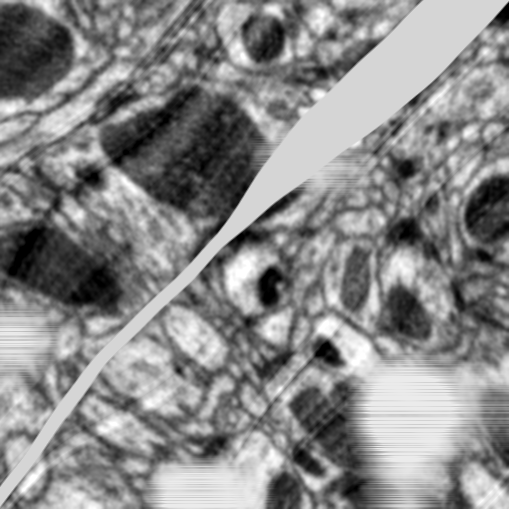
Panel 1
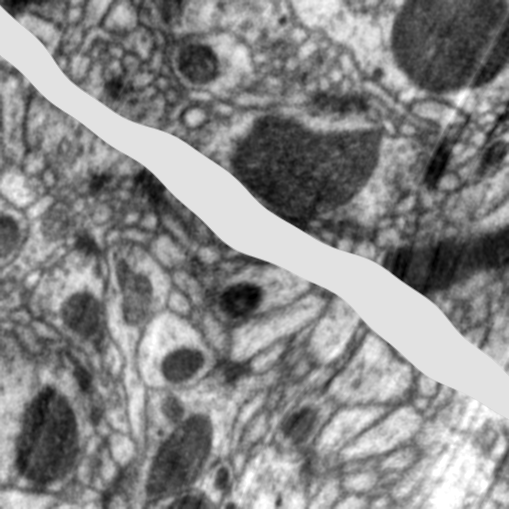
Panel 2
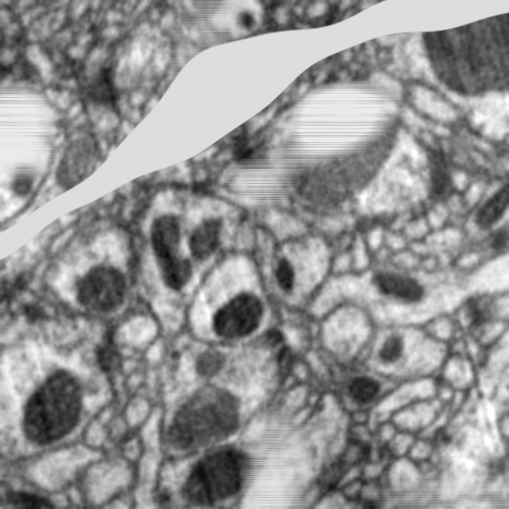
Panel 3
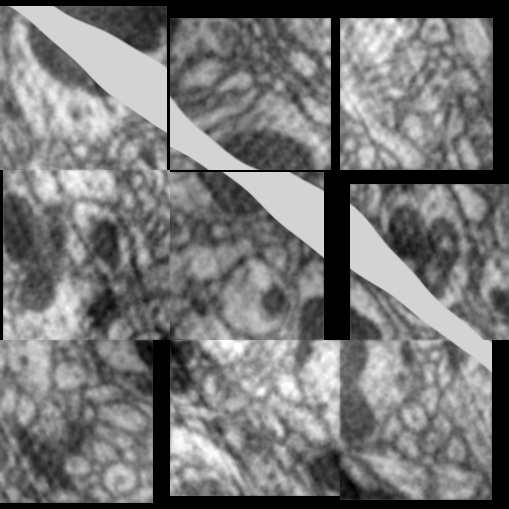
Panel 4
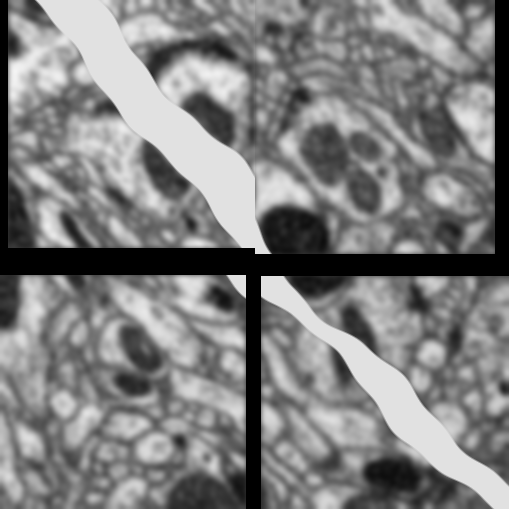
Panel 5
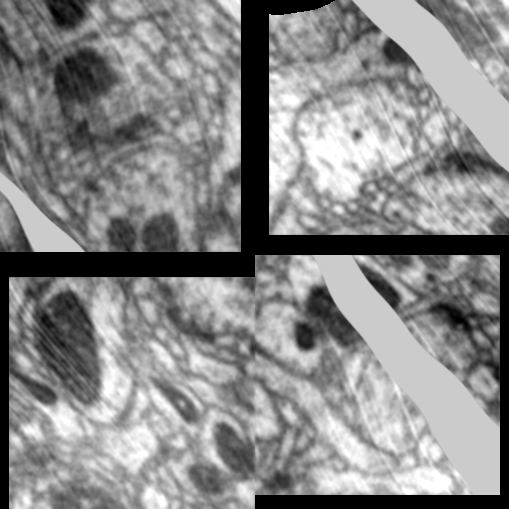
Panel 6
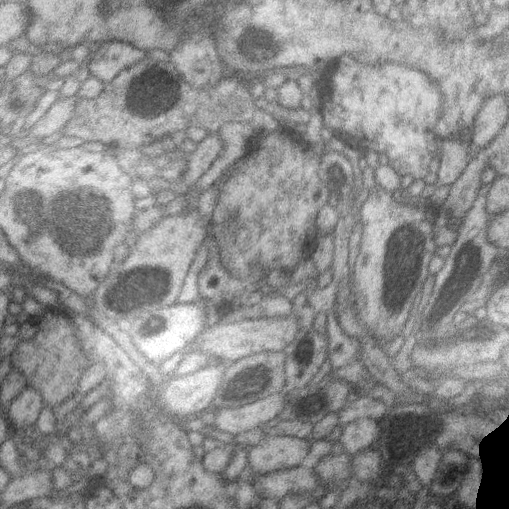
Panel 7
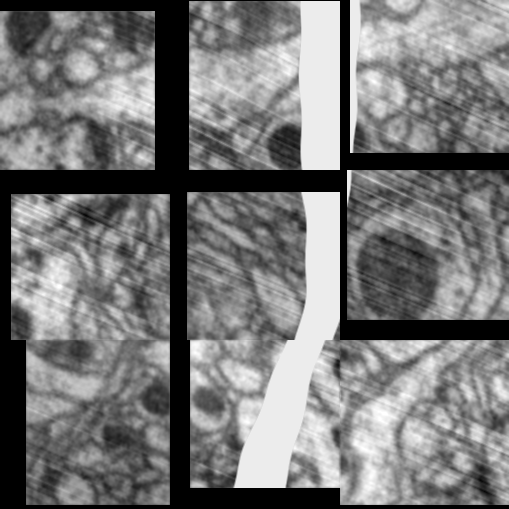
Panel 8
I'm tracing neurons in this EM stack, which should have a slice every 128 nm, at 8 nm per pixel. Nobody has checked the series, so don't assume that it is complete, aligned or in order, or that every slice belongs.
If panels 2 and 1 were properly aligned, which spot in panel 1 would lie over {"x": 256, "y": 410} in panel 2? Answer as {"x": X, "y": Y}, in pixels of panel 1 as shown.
{"x": 261, "y": 401}

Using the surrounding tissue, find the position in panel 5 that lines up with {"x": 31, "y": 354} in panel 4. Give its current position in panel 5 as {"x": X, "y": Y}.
{"x": 23, "y": 382}

